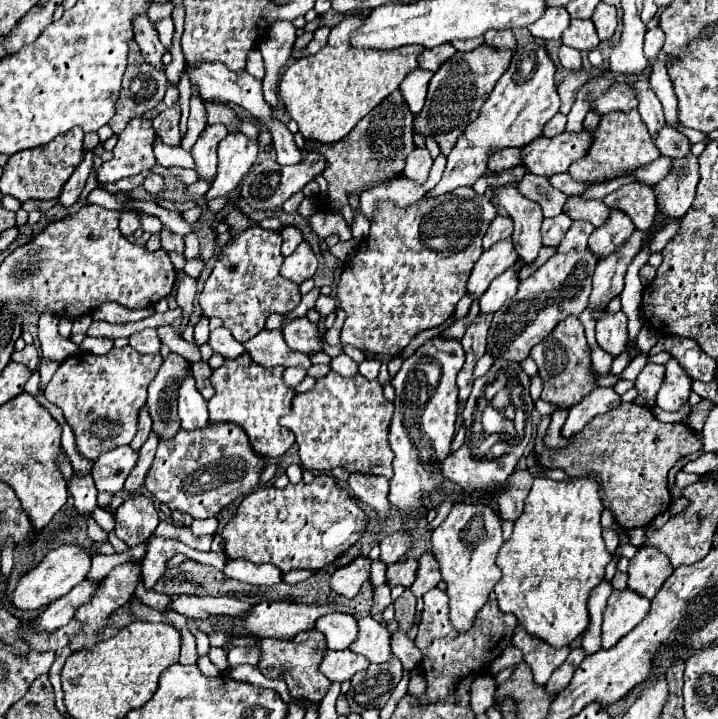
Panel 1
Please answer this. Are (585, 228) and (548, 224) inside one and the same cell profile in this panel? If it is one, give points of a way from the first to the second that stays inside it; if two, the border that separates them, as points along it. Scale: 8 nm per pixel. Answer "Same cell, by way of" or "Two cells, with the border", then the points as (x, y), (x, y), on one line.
Two cells, with the border (556, 248), (562, 241), (564, 234), (569, 230), (569, 227), (572, 225), (572, 221)

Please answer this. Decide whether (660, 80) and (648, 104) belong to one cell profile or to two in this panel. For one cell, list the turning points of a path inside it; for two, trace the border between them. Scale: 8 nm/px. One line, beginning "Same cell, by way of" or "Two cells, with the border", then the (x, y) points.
Two cells, with the border (649, 75), (651, 89), (657, 94), (659, 101), (661, 101), (662, 103), (666, 124)

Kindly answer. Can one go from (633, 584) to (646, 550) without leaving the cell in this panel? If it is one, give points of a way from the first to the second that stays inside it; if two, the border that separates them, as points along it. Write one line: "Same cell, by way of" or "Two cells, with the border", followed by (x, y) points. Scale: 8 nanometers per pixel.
Same cell, by way of (641, 567)

